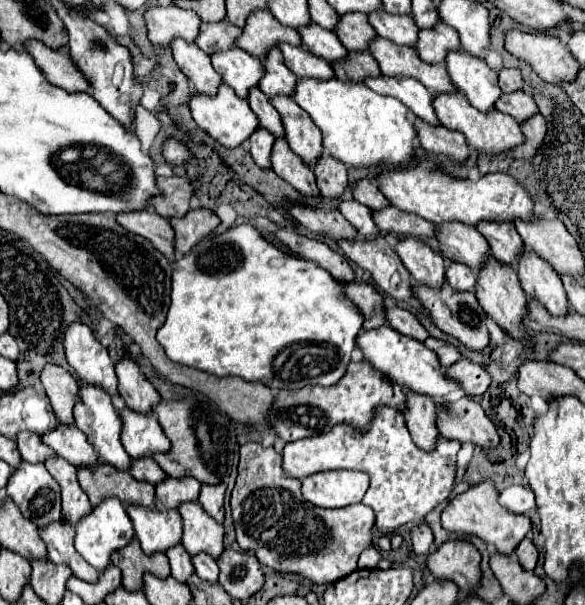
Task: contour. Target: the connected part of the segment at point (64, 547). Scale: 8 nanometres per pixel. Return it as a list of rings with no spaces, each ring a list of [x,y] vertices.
[[[64,520],[42,528],[40,538],[48,548],[48,560],[54,564],[70,566],[72,574],[82,578],[84,582],[96,582],[98,572],[74,550],[74,534],[74,526]]]

